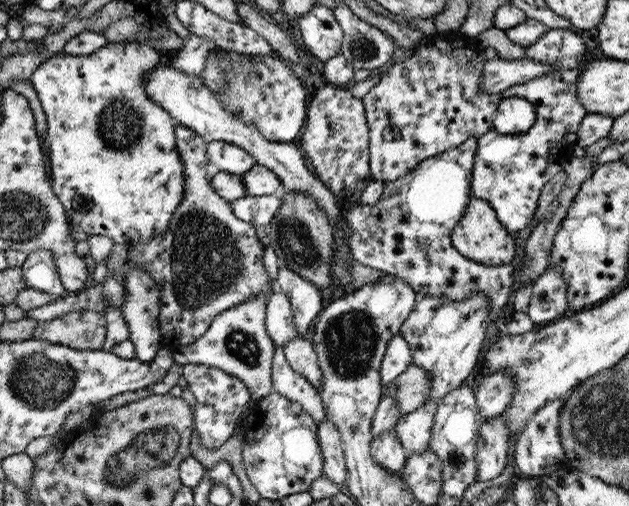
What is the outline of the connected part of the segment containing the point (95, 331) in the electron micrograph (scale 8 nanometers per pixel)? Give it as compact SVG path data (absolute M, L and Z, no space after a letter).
M75 310L48 321L39 321L33 336L75 350L101 350L106 339L106 318L92 310Z

